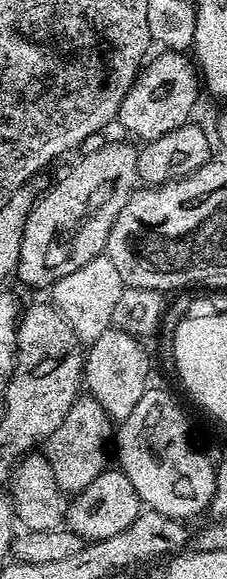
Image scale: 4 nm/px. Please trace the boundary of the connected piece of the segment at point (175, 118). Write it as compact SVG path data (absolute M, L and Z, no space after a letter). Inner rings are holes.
M162 50L157 54L159 56L154 61L151 59L138 73L124 102L120 102L116 117L117 123L122 123L123 130L135 136L130 138L138 142L155 140L160 138L160 134L168 134L168 130L191 123L193 116L190 115L198 100L198 88L200 92L200 73L187 53Z

